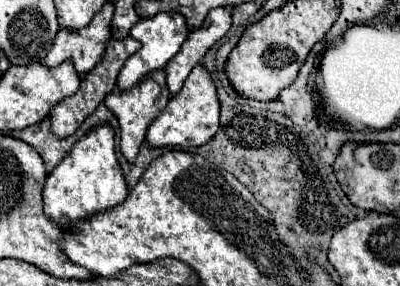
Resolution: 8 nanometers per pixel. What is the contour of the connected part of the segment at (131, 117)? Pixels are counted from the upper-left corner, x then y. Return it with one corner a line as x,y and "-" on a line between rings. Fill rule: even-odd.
157,70
149,76
145,76
143,82
139,82
137,86
129,88
129,90
113,90
107,98
105,98
105,104
107,108
117,116
119,120
119,128
121,128
121,152
123,156
133,164
135,158
137,158
137,152
145,140
145,134
147,134
147,128
151,124
151,120
167,106
171,98
171,92
167,88
167,82
165,82
165,72
163,70

